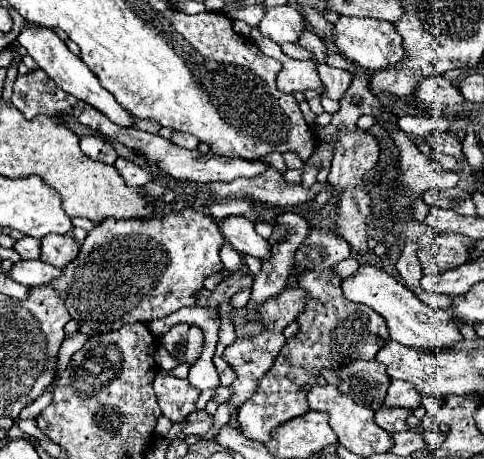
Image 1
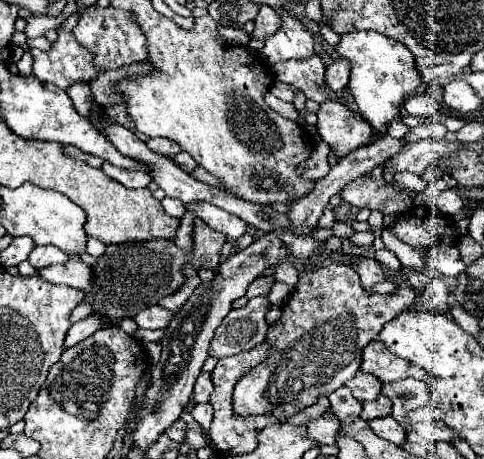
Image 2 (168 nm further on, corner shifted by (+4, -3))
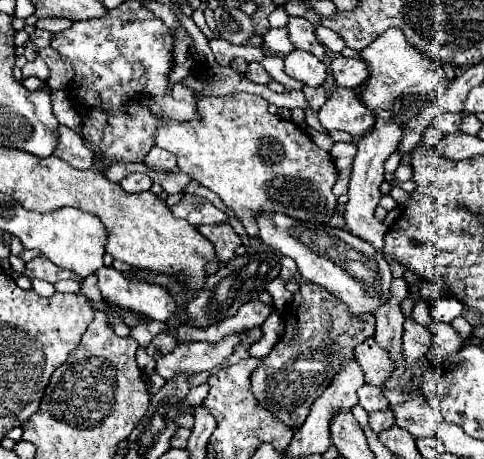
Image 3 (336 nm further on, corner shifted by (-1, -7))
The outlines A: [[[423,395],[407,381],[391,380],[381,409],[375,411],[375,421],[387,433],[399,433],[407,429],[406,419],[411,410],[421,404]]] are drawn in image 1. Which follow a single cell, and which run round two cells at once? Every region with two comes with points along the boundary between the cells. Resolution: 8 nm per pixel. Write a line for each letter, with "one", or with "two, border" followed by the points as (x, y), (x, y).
A: two, border (381, 408), (405, 407), (410, 410)

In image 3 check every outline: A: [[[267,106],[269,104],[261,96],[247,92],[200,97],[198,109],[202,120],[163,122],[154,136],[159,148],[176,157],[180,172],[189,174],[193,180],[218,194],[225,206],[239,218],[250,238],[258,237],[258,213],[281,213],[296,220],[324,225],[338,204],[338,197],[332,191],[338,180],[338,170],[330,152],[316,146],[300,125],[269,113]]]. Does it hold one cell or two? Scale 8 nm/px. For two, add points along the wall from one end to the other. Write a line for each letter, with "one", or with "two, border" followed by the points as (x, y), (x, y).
A: one

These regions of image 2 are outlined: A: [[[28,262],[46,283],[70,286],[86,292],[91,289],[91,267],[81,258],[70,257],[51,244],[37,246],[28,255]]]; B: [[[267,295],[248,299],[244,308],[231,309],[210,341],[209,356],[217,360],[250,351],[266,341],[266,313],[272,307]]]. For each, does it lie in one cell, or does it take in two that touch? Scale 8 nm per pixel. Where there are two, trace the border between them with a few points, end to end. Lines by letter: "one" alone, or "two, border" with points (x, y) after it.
A: two, border (70, 258), (63, 263), (47, 265), (37, 270)
B: one

